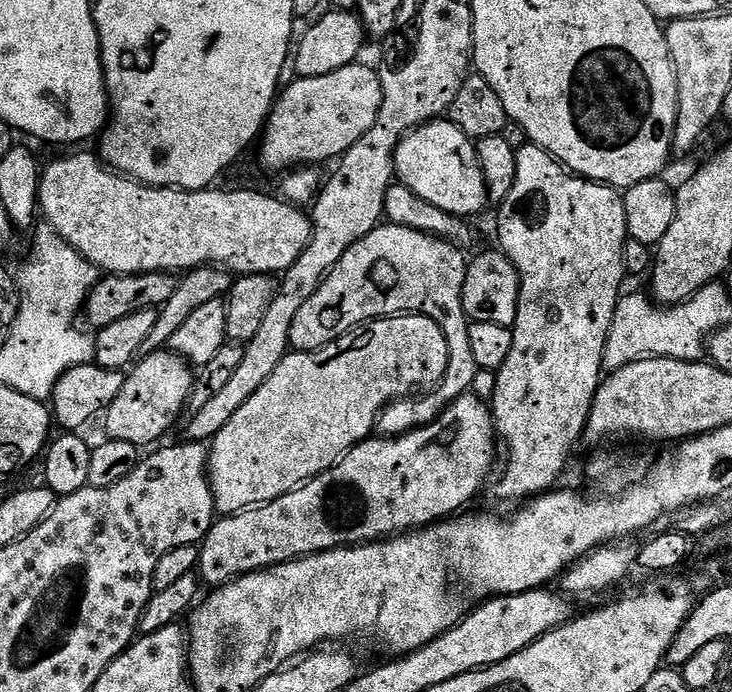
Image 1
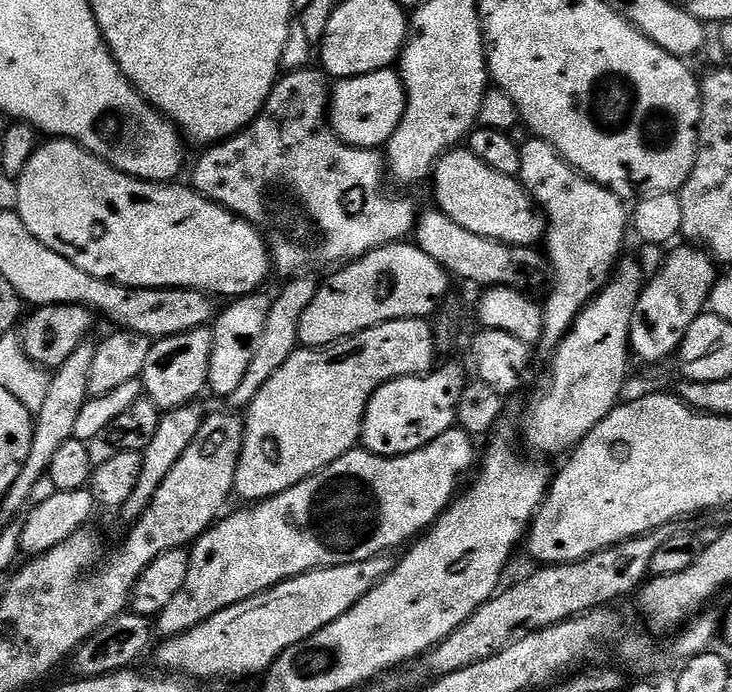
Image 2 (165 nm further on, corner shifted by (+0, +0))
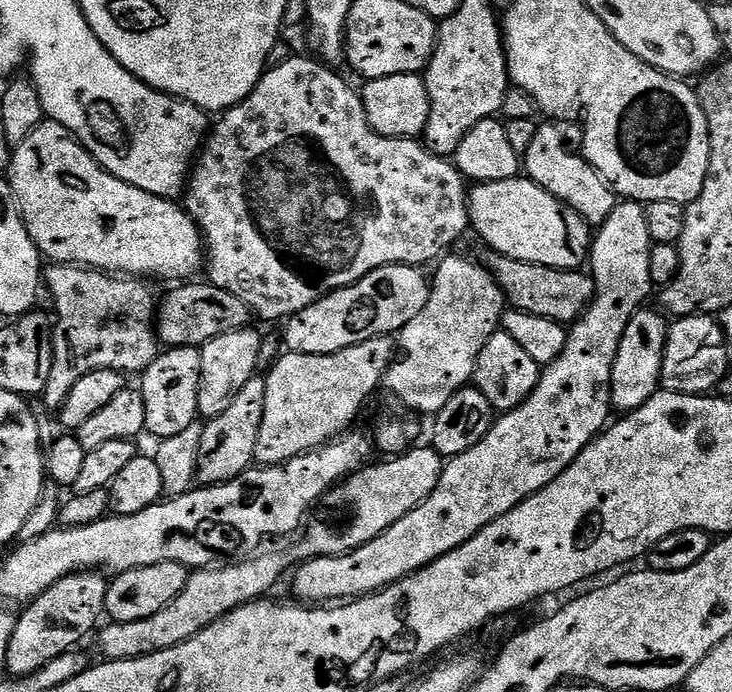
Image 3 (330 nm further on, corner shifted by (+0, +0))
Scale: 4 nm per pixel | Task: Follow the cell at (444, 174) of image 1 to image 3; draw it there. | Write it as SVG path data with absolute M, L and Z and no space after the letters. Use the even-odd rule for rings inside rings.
M527 178L476 184L468 193L468 219L471 231L476 231L492 247L491 251L495 255L514 258L518 262L580 270L585 267L592 251L594 232L588 221L580 217L569 204L554 198L554 194Z

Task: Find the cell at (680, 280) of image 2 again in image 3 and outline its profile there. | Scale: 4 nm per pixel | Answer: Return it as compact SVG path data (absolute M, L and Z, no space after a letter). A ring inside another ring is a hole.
M648 306L641 307L632 315L622 334L612 375L612 407L617 413L627 414L638 410L638 406L645 404L660 388L662 358L670 324L659 311L656 312L651 312Z

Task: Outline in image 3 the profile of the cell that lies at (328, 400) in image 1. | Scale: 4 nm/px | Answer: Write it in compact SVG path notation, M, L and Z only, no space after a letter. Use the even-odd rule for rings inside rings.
M381 334L373 335L371 338L361 339L354 346L343 348L337 352L323 352L322 354L298 354L297 352L285 351L277 359L276 363L266 372L266 414L262 414L262 430L258 430L258 446L256 447L255 463L260 466L282 466L287 460L293 460L304 455L305 452L314 452L318 448L323 448L325 444L336 439L337 436L349 431L356 420L356 415L364 408L364 403L371 398L384 383L384 376L388 372L388 365L394 359L394 344Z

